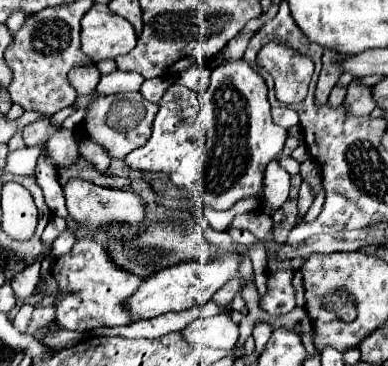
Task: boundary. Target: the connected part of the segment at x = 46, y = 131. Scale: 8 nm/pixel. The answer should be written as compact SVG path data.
M45 115L45 117L41 117L41 119L37 119L37 121L29 123L29 125L25 125L25 129L23 129L25 145L27 145L27 147L43 145L43 155L49 155L47 143L49 143L49 139L51 139L55 133L59 133L61 129L63 129L61 125L53 125L53 123L51 123L51 117Z

